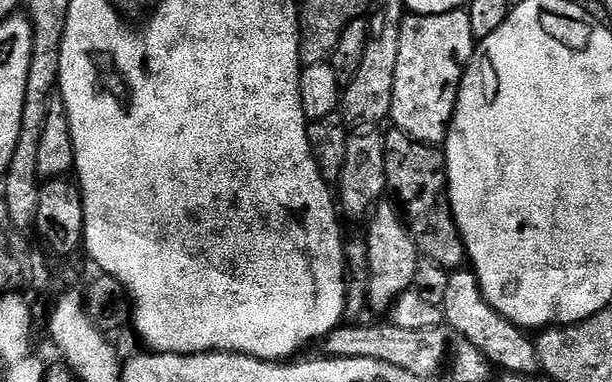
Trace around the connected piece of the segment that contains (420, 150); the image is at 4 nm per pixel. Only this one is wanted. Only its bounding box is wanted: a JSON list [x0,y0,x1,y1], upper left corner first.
[384,131,467,270]

